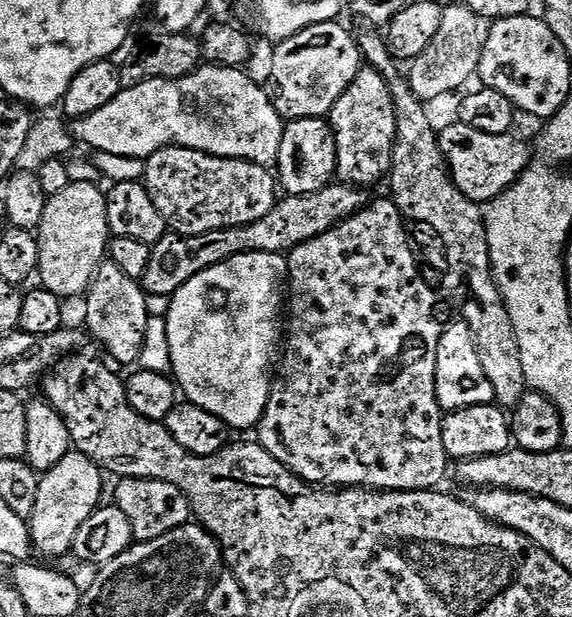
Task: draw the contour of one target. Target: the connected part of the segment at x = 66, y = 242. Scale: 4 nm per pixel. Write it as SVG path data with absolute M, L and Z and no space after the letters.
M74 182L62 190L62 194L47 197L44 213L40 219L38 239L40 241L39 283L55 296L83 297L92 287L92 281L105 263L110 248L110 233L106 206L108 197L92 184Z

